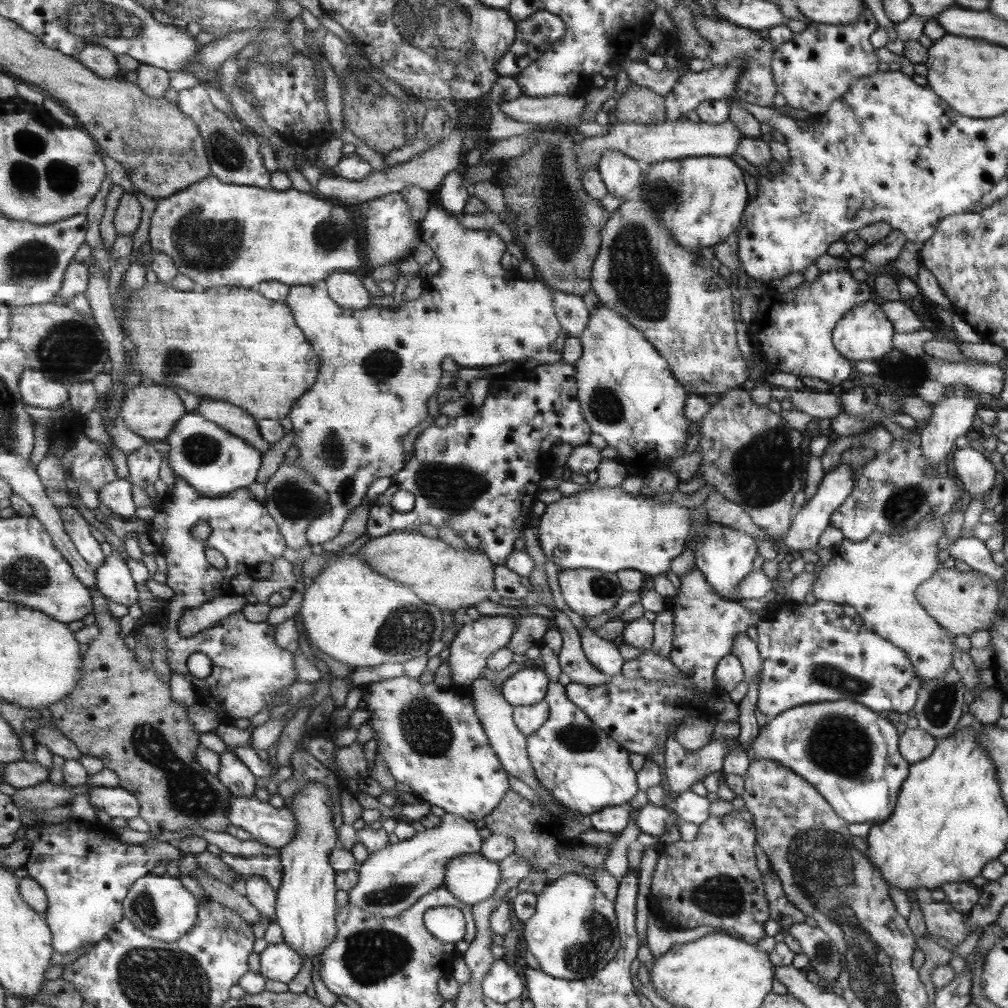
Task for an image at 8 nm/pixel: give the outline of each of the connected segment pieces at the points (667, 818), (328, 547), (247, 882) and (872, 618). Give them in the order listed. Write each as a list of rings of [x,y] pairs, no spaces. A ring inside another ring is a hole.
[[[645,803],[637,809],[631,809],[629,818],[640,832],[659,837],[674,822],[679,826],[682,822],[675,814],[670,814],[663,806]]]
[[[365,498],[364,504],[357,506],[345,520],[345,524],[341,526],[341,532],[337,538],[321,544],[322,549],[327,552],[339,553],[340,549],[347,544],[351,544],[357,537],[366,531],[367,520],[369,519],[369,509],[372,503]]]
[[[251,876],[244,880],[243,892],[267,922],[275,922],[278,891],[262,876]]]
[[[927,516],[926,519],[917,524],[917,527],[906,532],[906,534],[884,535],[874,533],[859,542],[843,538],[841,544],[833,548],[834,560],[814,572],[815,580],[813,580],[810,589],[816,601],[825,600],[851,606],[866,628],[877,633],[880,637],[885,637],[891,644],[898,645],[906,653],[906,656],[909,656],[910,664],[913,665],[914,672],[917,672],[921,683],[943,676],[946,670],[951,668],[953,649],[950,633],[926,612],[926,609],[918,603],[914,593],[938,571],[940,564],[937,563],[938,549],[936,544],[943,534],[944,524],[941,518]]]

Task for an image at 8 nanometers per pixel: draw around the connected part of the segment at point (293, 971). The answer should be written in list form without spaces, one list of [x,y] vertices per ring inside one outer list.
[[[286,943],[270,944],[258,958],[258,972],[267,979],[288,983],[299,974],[303,959]]]

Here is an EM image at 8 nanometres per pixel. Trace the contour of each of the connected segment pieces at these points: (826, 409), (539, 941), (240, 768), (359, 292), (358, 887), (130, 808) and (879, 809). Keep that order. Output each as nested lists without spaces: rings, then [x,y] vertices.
[[[801,387],[787,390],[787,398],[795,410],[805,412],[811,418],[829,418],[840,413],[839,397],[830,392],[813,392]]]
[[[581,873],[569,874],[550,882],[536,897],[535,911],[522,924],[523,941],[527,950],[535,957],[543,973],[555,979],[584,980],[596,975],[605,967],[621,947],[621,934],[618,932],[617,914],[614,903],[605,899],[594,885],[593,880]]]
[[[225,750],[220,754],[221,768],[218,777],[234,796],[253,796],[257,790],[257,777],[251,769],[234,753]]]
[[[333,272],[324,280],[330,297],[346,309],[360,311],[369,308],[371,295],[365,291],[365,286],[359,280],[359,276],[348,272]]]
[[[444,813],[439,818],[439,823],[435,828],[425,829],[416,832],[409,840],[402,840],[397,843],[389,843],[387,848],[379,852],[370,853],[369,857],[361,864],[359,871],[359,882],[348,892],[348,900],[365,913],[380,915],[385,919],[399,917],[401,913],[407,911],[427,892],[445,884],[445,866],[449,860],[457,855],[470,855],[481,850],[483,840],[477,833],[473,821],[465,820],[463,817]]]
[[[121,786],[91,787],[87,791],[89,802],[94,809],[107,811],[113,818],[137,818],[141,805],[134,793]]]
[[[850,700],[802,704],[798,707],[791,708],[788,711],[781,712],[781,714],[775,716],[772,720],[769,720],[767,724],[764,724],[759,728],[758,734],[753,738],[750,746],[745,750],[746,754],[749,754],[749,752],[753,752],[753,757],[750,758],[750,760],[760,760],[760,758],[771,760],[781,766],[785,766],[791,772],[798,773],[799,776],[803,777],[803,780],[809,781],[814,785],[814,788],[821,793],[822,797],[827,801],[827,804],[831,805],[834,812],[849,824],[870,822],[874,825],[889,819],[894,810],[894,806],[897,803],[898,792],[902,788],[902,782],[908,776],[908,768],[910,766],[901,753],[897,752],[897,730],[895,730],[895,728],[893,728],[885,718],[877,716],[877,714],[875,714],[871,709],[867,710],[866,705]]]

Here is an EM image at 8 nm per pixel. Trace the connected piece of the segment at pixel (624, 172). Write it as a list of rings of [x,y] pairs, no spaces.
[[[608,150],[596,164],[606,192],[615,198],[625,198],[633,188],[639,188],[641,170],[637,162],[623,152]]]

